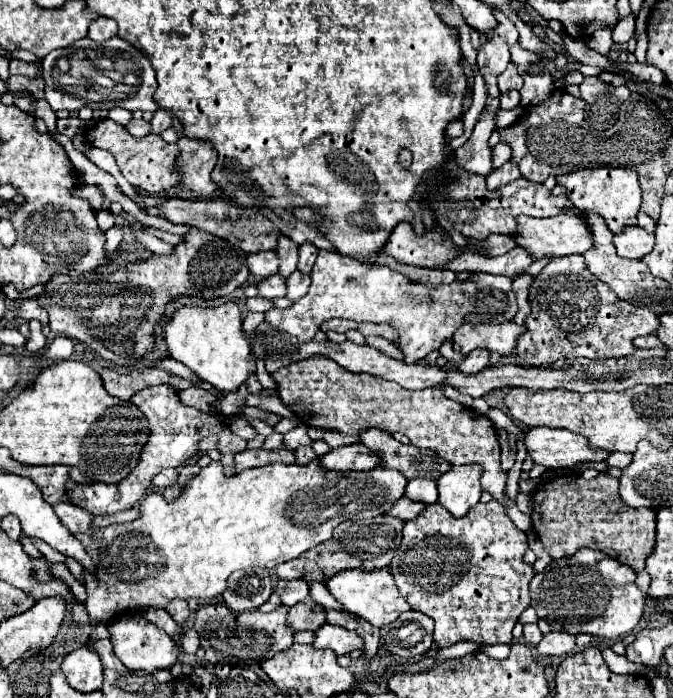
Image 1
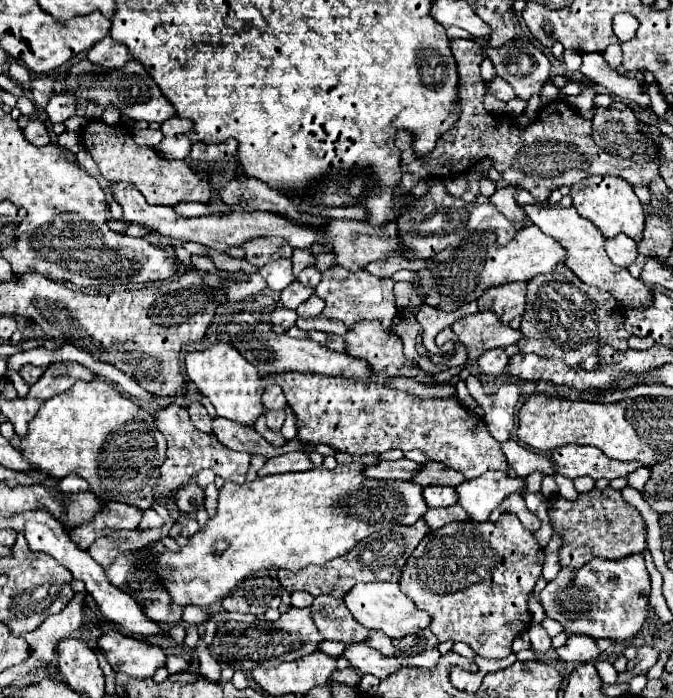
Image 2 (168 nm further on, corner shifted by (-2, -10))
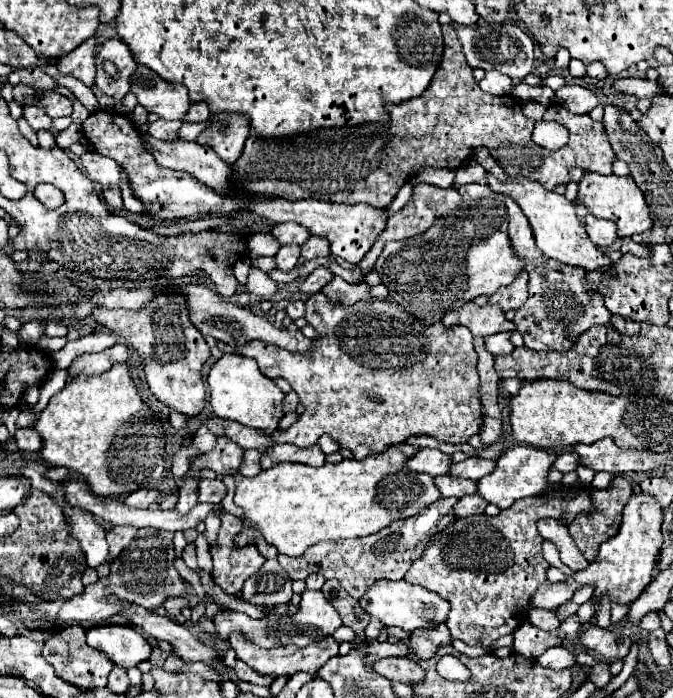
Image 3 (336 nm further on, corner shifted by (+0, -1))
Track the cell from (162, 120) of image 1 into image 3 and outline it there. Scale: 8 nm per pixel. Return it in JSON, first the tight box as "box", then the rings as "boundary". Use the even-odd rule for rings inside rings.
{"box":[184,102,210,122],"boundary":[[[198,102],[198,104],[192,104],[190,106],[190,112],[186,114],[184,122],[202,122],[210,116],[210,110],[208,110],[208,104],[204,102]]]}

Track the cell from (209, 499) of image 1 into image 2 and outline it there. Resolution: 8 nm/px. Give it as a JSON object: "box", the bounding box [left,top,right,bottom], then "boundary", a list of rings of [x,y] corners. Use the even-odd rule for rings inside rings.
{"box":[108,463,428,607],"boundary":[[[356,463],[338,465],[336,469],[328,471],[324,467],[302,471],[302,473],[282,473],[282,475],[268,475],[258,477],[256,481],[246,481],[244,485],[236,485],[232,481],[224,481],[222,489],[218,491],[218,507],[216,515],[208,517],[206,525],[200,527],[192,537],[188,537],[188,545],[180,547],[180,551],[164,549],[164,553],[142,549],[132,549],[120,553],[114,563],[108,567],[108,579],[118,587],[126,589],[128,595],[138,597],[138,591],[130,589],[128,573],[136,569],[136,565],[154,567],[156,575],[160,577],[158,585],[168,591],[170,599],[176,605],[196,605],[196,607],[210,607],[216,601],[228,597],[236,583],[246,579],[252,573],[260,573],[266,569],[288,569],[298,571],[308,565],[322,565],[334,557],[344,555],[350,547],[354,547],[360,539],[390,529],[394,525],[414,525],[424,513],[428,511],[422,487],[412,481],[378,481],[368,479],[362,475],[362,467]],[[226,541],[228,547],[222,553],[214,551],[214,543]]]}

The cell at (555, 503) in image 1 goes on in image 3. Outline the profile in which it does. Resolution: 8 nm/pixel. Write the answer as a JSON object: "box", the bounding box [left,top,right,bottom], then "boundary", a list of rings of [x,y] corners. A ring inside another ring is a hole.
{"box":[570,478,632,562],"boundary":[[[614,478],[608,490],[594,490],[594,514],[580,514],[570,524],[570,534],[588,562],[596,560],[598,548],[604,540],[612,538],[622,522],[622,510],[632,496],[632,486],[626,478]]]}

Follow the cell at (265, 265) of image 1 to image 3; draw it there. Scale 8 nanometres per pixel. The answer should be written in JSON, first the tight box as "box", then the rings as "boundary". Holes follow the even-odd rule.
{"box":[276,244,300,272],"boundary":[[[298,244],[282,246],[282,248],[278,250],[278,254],[276,254],[276,264],[278,264],[280,270],[288,272],[288,270],[292,270],[292,268],[296,266],[298,258],[300,258],[300,246],[298,246]]]}

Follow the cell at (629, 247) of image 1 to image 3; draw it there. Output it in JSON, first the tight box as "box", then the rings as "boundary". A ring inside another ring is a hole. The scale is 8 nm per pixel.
{"box":[574,198,616,246],"boundary":[[[578,198],[574,200],[574,204],[576,204],[576,216],[584,220],[590,240],[596,246],[610,246],[616,240],[616,224],[610,220],[598,220],[596,216],[592,216],[590,210],[584,210],[584,204]]]}

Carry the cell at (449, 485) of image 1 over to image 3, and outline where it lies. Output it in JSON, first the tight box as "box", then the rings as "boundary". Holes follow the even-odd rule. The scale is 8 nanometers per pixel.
{"box":[478,444,558,510],"boundary":[[[520,444],[512,446],[498,458],[496,470],[492,474],[484,476],[482,480],[478,480],[478,494],[484,500],[488,500],[490,504],[496,504],[502,510],[512,506],[520,498],[538,496],[548,486],[548,472],[550,472],[550,468],[552,468],[556,458],[558,458],[556,452],[530,448],[530,446],[520,446]]]}

